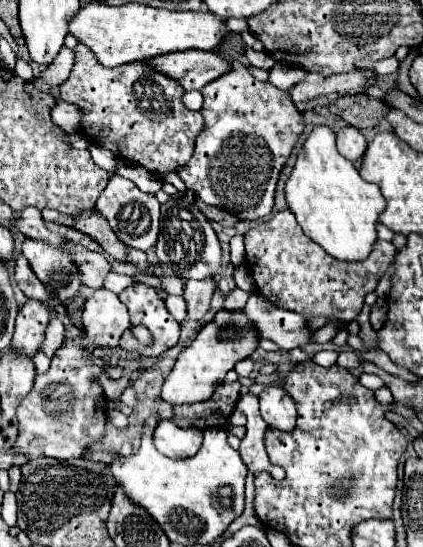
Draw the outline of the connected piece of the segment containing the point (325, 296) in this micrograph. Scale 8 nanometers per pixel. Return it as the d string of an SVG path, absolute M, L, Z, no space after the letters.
M290 210L274 214L272 220L246 232L246 266L254 278L256 290L272 304L298 314L322 316L330 320L354 320L364 304L364 296L374 292L376 284L396 258L392 242L378 240L372 254L362 262L340 262L330 258L320 246L306 238Z

